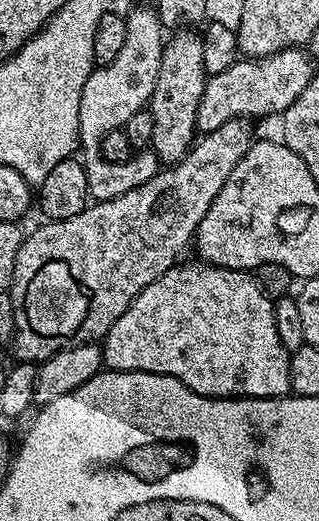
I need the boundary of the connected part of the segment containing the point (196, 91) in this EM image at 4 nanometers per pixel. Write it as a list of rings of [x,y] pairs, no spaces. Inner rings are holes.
[[[194,31],[177,32],[165,42],[161,51],[161,67],[150,100],[150,112],[154,119],[150,149],[165,166],[179,163],[188,154],[198,135],[196,116],[206,74],[202,63],[203,38],[197,32],[192,32]]]

